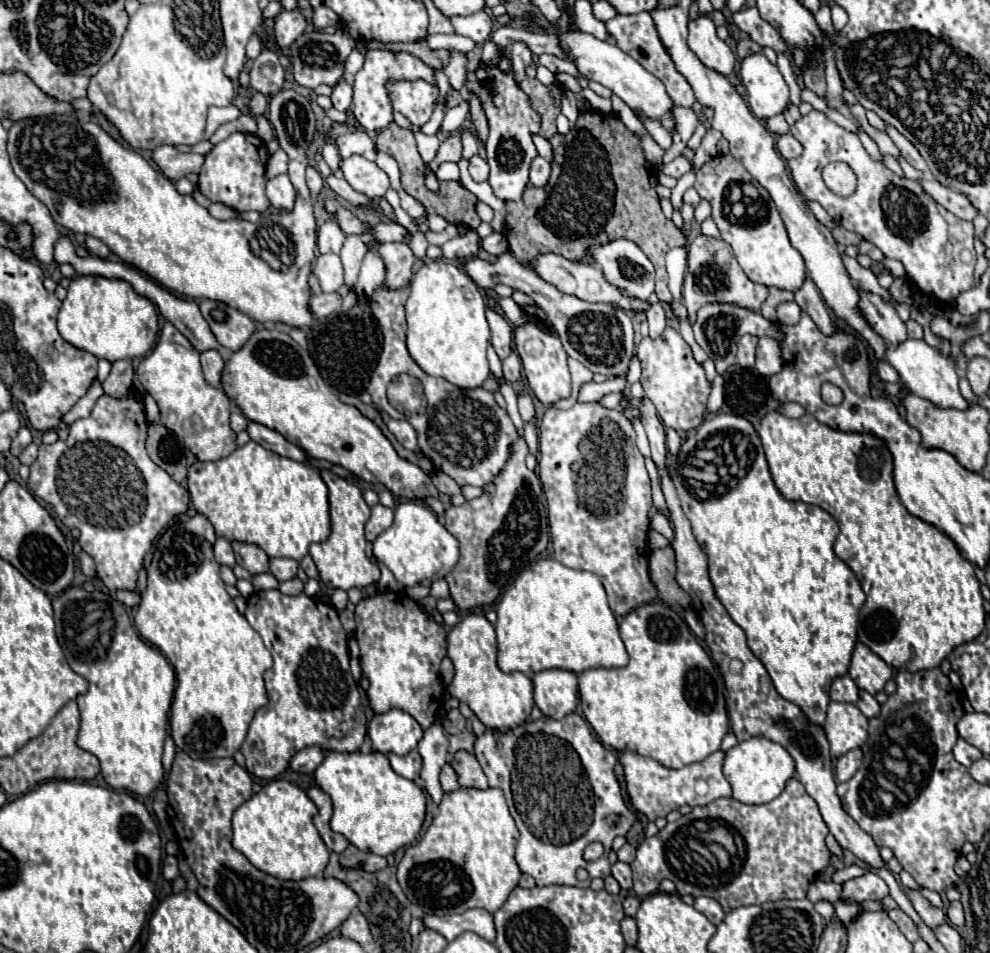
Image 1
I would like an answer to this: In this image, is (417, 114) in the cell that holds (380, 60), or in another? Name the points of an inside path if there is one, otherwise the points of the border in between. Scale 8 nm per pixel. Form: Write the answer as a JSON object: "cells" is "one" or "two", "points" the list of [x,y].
{"cells":"two","points":[[395,112],[393,103],[390,99],[390,94],[388,93],[389,82],[414,82],[422,80],[426,83],[429,83],[430,85],[437,86]]}

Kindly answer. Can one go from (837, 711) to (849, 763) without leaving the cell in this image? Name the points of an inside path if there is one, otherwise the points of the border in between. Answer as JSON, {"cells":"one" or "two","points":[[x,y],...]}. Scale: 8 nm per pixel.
{"cells":"two","points":[[834,759],[837,759],[838,757],[845,755],[846,753],[848,753],[848,751],[852,751],[852,749],[861,748]]}

